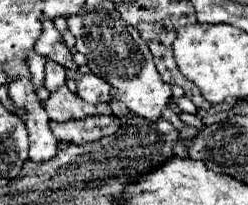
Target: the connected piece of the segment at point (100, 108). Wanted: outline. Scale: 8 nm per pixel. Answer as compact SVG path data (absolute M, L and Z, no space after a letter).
M67 85L53 91L49 95L49 99L43 101L43 107L51 121L79 121L79 119L87 119L87 117L95 117L95 115L113 117L109 103L89 105L89 103L81 101L75 93L71 93L67 89Z

